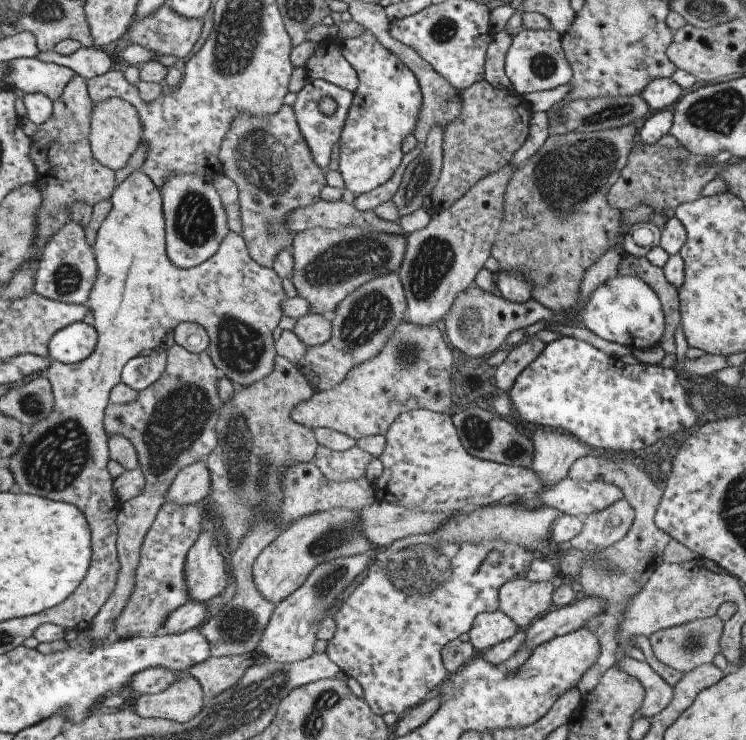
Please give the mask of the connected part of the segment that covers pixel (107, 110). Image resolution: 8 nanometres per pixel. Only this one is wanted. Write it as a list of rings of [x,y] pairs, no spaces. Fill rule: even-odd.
[[[119,98],[101,100],[93,104],[88,135],[91,154],[105,168],[115,172],[123,166],[141,144],[141,122],[135,108]]]

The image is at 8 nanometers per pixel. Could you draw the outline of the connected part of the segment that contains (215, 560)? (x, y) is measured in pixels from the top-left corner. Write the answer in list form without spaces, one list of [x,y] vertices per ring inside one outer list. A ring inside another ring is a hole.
[[[205,523],[185,556],[183,580],[190,601],[206,602],[227,586],[228,565],[222,560],[216,537],[215,531]]]

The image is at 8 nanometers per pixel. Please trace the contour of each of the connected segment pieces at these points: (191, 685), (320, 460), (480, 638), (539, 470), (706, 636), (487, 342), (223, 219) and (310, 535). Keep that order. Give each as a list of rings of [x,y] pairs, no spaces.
[[[186,674],[161,692],[139,695],[135,700],[135,712],[143,719],[187,723],[199,714],[204,701],[199,682]]]
[[[318,445],[312,462],[327,480],[347,482],[363,478],[366,466],[372,459],[371,454],[356,447],[345,451],[333,451]]]
[[[498,609],[495,612],[483,612],[473,619],[468,642],[479,653],[511,638],[517,631],[517,626]]]
[[[537,428],[531,432],[529,440],[533,446],[530,469],[539,476],[545,488],[566,478],[573,462],[589,452],[589,446],[567,432]]]
[[[714,615],[656,631],[648,637],[651,652],[656,660],[677,672],[687,673],[697,666],[713,664],[714,656],[719,654],[719,638],[723,626],[723,620]]]
[[[472,285],[467,288],[465,292],[461,292],[445,317],[443,317],[443,337],[449,347],[454,350],[457,348],[460,352],[496,352],[503,346],[506,346],[505,338],[509,336],[513,330],[519,330],[520,328],[526,328],[529,325],[535,324],[535,322],[543,322],[545,329],[551,332],[559,332],[567,337],[575,338],[576,340],[583,340],[587,344],[591,344],[593,348],[601,350],[601,352],[607,352],[609,356],[617,357],[629,354],[631,349],[623,347],[619,344],[611,343],[601,338],[598,338],[593,332],[585,330],[585,328],[579,328],[579,326],[567,326],[567,324],[561,324],[562,321],[559,318],[559,314],[543,308],[534,299],[529,298],[517,302],[510,302],[500,298],[496,293],[483,292],[476,285]]]
[[[173,174],[165,178],[158,189],[164,219],[165,254],[177,268],[190,268],[211,258],[229,232],[227,214],[213,181],[212,177],[201,174]]]
[[[329,508],[324,512],[301,516],[283,529],[280,534],[259,552],[253,562],[253,584],[274,606],[294,592],[309,576],[317,564],[375,551],[369,538],[361,536],[359,510],[355,508]]]

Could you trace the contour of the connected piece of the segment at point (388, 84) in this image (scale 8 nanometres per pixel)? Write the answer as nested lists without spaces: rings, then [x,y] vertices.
[[[365,30],[361,36],[354,38],[340,38],[341,56],[355,70],[358,79],[358,88],[353,92],[353,107],[347,112],[345,123],[341,128],[339,144],[338,172],[344,183],[344,189],[349,190],[354,196],[370,192],[373,188],[384,184],[396,172],[403,152],[401,142],[405,136],[412,134],[421,112],[423,98],[415,76],[405,64],[399,62],[389,50],[386,50],[371,32]]]

